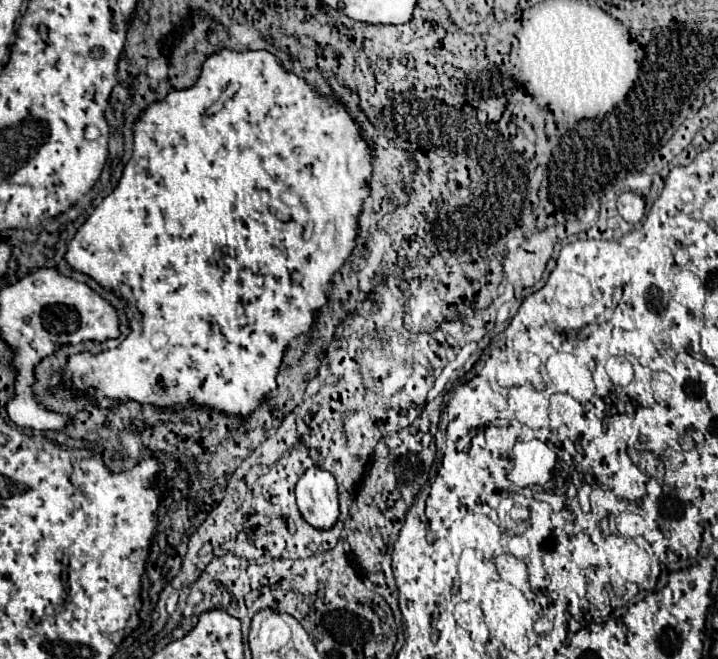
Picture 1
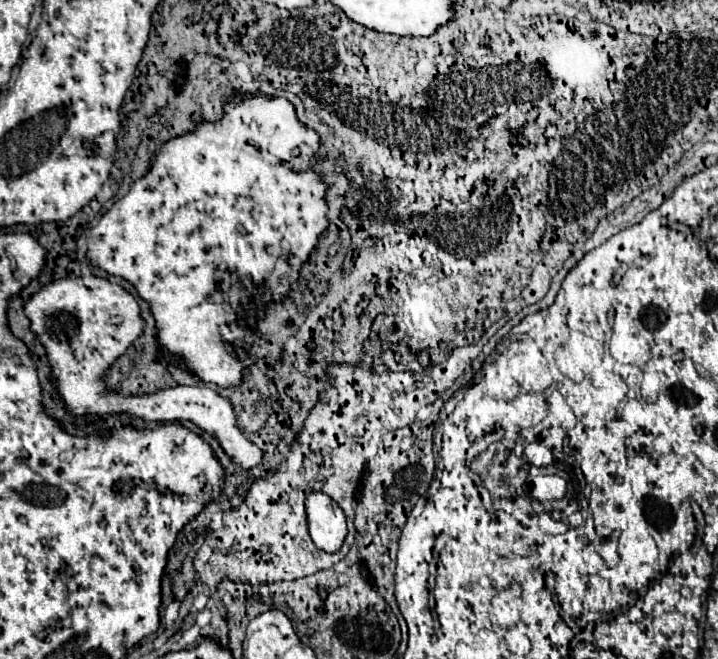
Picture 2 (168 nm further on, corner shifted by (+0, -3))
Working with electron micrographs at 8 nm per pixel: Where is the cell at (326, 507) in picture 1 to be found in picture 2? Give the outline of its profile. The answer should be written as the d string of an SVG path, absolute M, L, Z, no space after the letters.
M314 490L306 496L306 520L314 544L324 552L340 550L346 538L346 516L336 500Z

